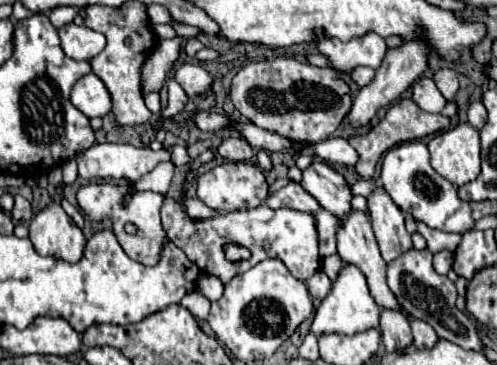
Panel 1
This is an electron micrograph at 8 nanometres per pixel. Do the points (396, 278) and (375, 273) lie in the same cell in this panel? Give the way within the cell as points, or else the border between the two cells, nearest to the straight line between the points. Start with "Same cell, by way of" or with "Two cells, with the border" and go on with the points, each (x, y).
Two cells, with the border (387, 263), (387, 284), (389, 285), (391, 292), (393, 292), (393, 294), (395, 294), (395, 296), (397, 297), (399, 304), (404, 308), (404, 313)

